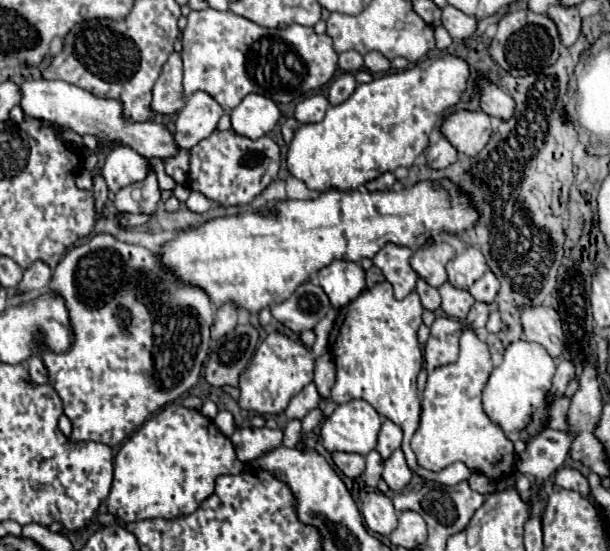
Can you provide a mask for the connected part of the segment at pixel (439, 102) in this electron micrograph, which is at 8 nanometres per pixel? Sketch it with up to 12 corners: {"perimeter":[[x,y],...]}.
{"perimeter":[[436,55],[302,125],[288,171],[352,191],[412,167],[470,67]]}

